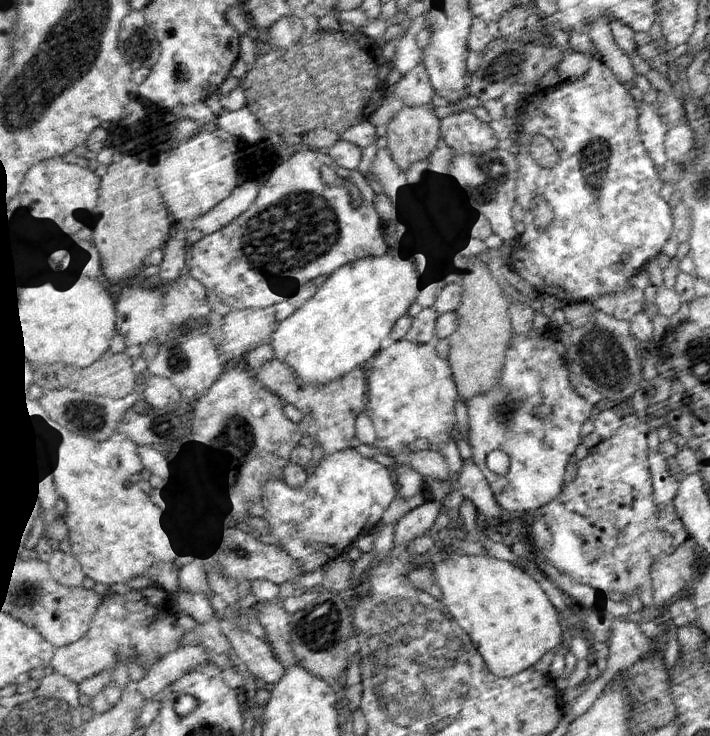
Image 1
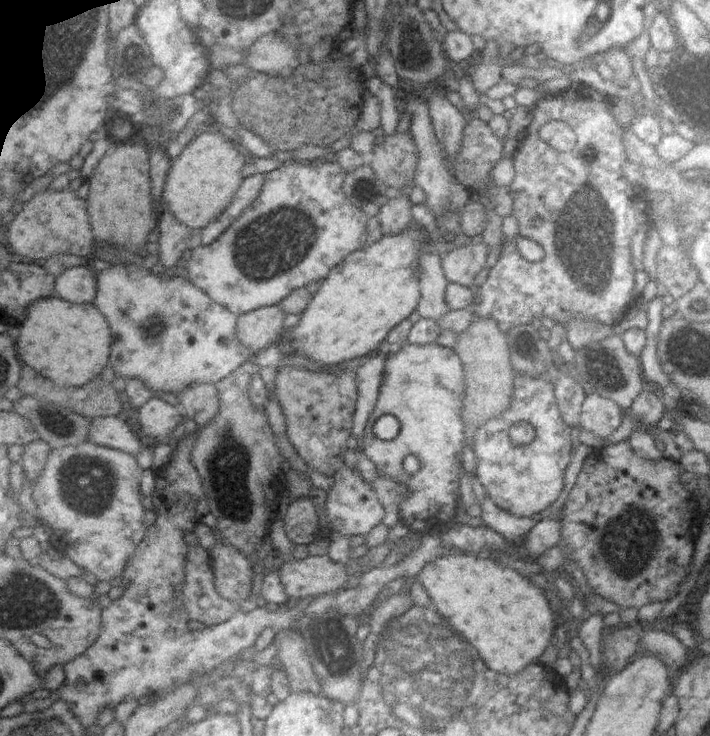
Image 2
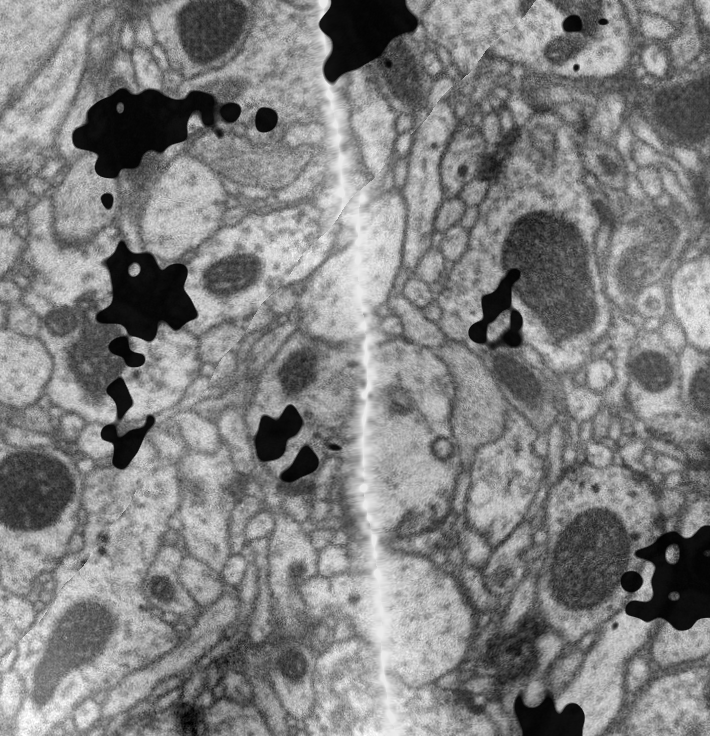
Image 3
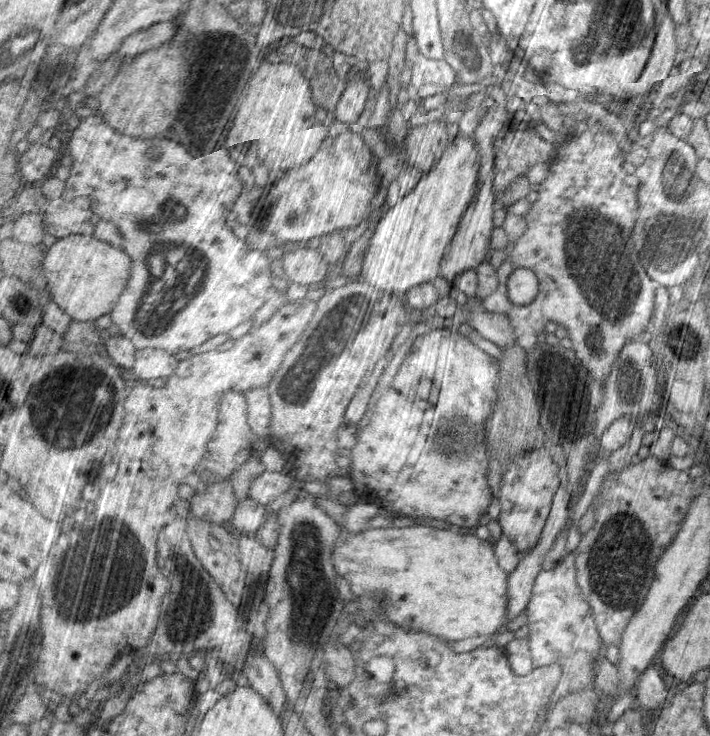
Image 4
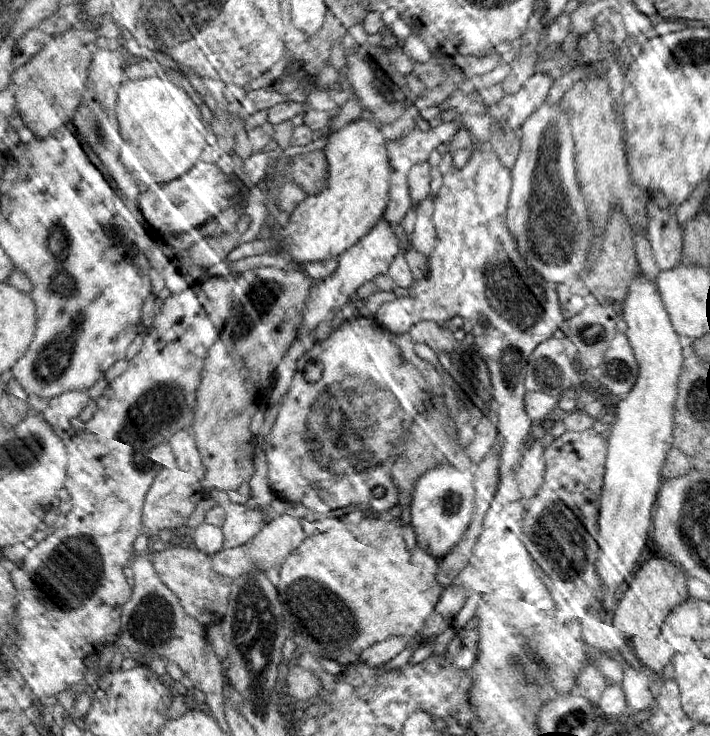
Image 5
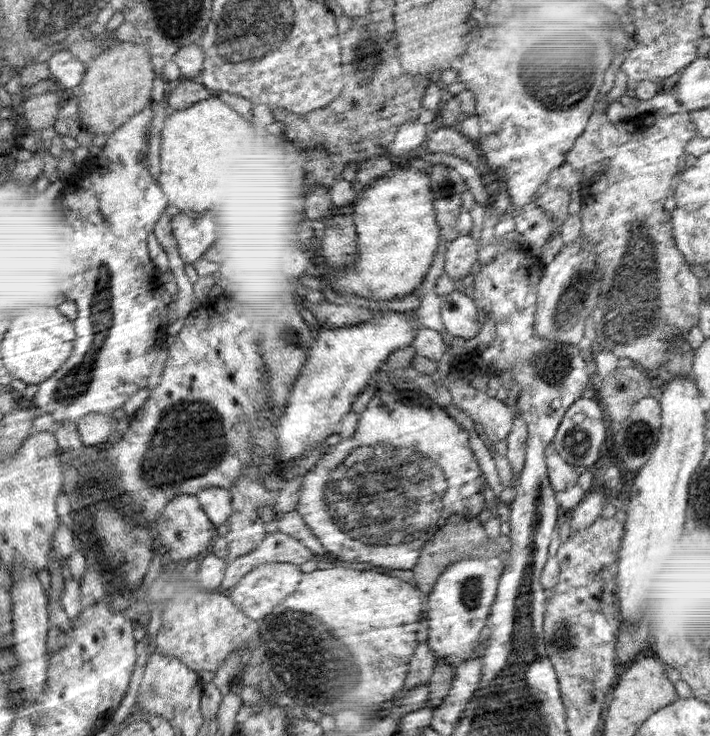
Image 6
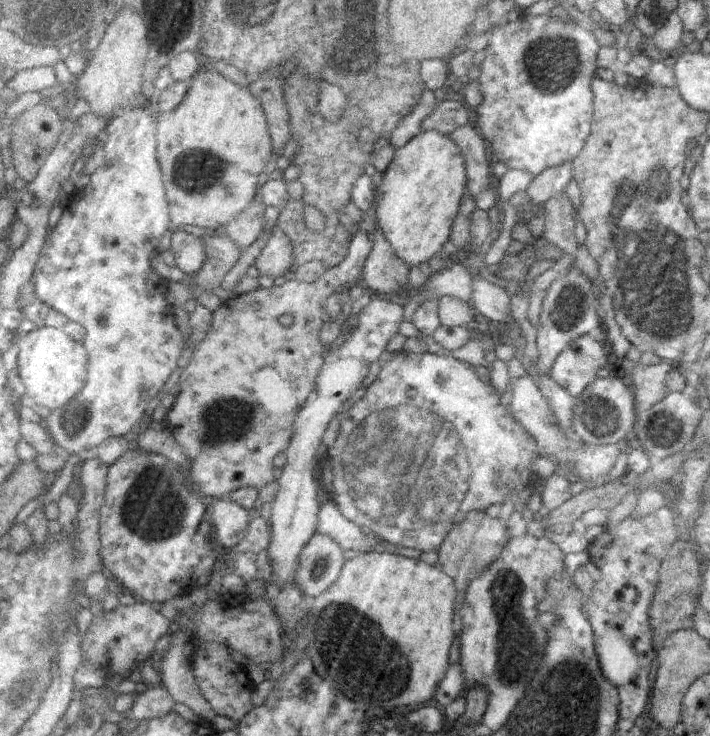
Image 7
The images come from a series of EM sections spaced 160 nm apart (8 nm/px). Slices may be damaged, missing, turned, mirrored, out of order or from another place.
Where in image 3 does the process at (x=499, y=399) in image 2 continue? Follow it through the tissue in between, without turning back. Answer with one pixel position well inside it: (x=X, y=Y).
(x=481, y=414)

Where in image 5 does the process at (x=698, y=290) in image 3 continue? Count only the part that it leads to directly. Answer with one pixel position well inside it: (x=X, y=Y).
(x=644, y=418)

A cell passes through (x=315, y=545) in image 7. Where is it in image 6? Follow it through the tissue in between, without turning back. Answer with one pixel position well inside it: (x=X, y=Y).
(x=267, y=586)

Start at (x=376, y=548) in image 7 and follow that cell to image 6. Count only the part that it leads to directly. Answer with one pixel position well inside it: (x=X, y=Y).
(x=279, y=548)

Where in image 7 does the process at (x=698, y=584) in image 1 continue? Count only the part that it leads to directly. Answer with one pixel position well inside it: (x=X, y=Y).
(x=684, y=657)

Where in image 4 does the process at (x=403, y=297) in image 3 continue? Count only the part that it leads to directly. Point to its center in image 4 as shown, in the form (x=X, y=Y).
(x=499, y=330)

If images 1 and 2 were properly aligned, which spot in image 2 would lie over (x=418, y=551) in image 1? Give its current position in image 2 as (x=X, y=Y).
(x=419, y=556)

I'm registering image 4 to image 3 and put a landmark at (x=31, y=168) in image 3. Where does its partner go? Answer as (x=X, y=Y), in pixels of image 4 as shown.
(x=73, y=87)

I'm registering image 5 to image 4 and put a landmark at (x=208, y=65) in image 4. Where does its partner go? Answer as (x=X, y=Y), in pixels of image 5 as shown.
(x=90, y=80)

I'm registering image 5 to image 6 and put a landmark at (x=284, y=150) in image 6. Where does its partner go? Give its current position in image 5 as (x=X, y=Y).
(x=242, y=112)

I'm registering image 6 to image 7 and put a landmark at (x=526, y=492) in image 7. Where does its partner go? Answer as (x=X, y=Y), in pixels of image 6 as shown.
(x=506, y=520)

